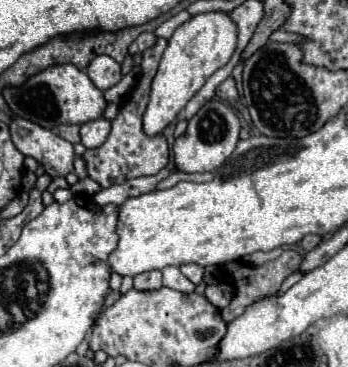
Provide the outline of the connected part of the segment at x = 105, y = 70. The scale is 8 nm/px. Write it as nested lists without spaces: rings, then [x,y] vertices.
[[[97,56],[89,66],[87,66],[87,76],[93,80],[93,84],[99,90],[107,90],[115,86],[121,80],[121,64],[111,60],[111,56]]]

